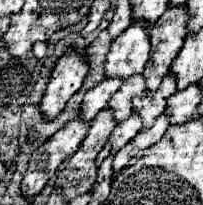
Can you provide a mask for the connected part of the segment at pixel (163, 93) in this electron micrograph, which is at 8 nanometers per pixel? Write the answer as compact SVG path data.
M169 73L155 93L151 93L151 95L143 93L143 97L133 99L133 111L139 113L139 117L143 121L143 129L147 129L147 127L151 127L151 123L155 123L155 119L165 111L165 103L169 99L169 95L175 91L177 91L175 79Z

